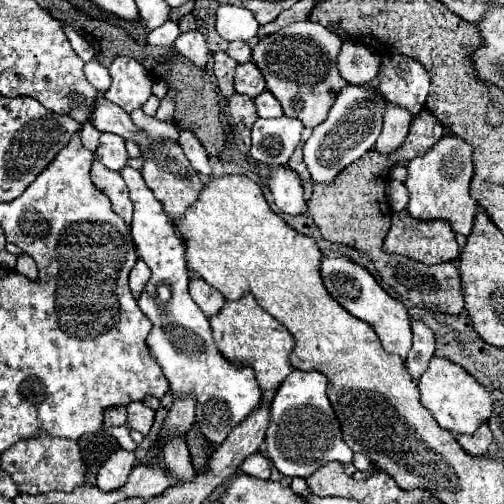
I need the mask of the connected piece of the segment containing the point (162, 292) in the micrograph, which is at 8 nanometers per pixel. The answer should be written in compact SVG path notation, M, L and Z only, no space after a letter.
M127 164L121 170L121 176L129 186L131 200L135 204L135 214L131 222L133 242L137 246L139 258L145 260L151 268L151 278L137 300L143 314L153 322L153 328L147 336L147 346L153 358L161 364L163 374L169 380L171 392L175 396L187 396L191 392L195 394L199 402L195 424L199 426L201 434L209 442L221 444L231 428L239 426L251 412L259 408L261 388L249 366L233 366L219 354L211 336L207 316L189 296L185 246L183 240L177 236L175 226L171 226L171 220L165 216L161 202L153 196L153 192L147 190L139 170Z

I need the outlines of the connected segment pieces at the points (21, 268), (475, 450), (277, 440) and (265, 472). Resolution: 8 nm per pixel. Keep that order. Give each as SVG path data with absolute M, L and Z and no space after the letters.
M23 254L23 256L17 258L17 266L15 266L15 270L17 270L19 274L31 278L31 282L35 282L35 280L37 280L37 274L39 274L35 260L33 260L31 256L27 256L27 254Z
M481 424L479 430L473 434L473 436L463 436L463 434L457 434L455 436L459 446L471 454L471 456L485 456L487 454L487 448L491 444L491 430L489 430L489 424Z
M293 370L273 398L271 422L267 428L265 444L271 462L283 476L307 478L323 464L349 464L353 460L353 452L343 442L339 420L329 404L325 390L327 378L323 374Z
M255 452L251 456L245 458L245 462L241 464L241 470L249 476L255 476L255 478L261 478L261 480L269 480L271 476L271 466L269 466L269 460L261 454L261 452Z

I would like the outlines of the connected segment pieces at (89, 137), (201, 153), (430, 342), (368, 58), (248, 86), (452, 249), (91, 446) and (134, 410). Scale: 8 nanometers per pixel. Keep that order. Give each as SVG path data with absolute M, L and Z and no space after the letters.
M91 122L83 124L83 128L81 128L81 140L83 140L85 148L89 148L91 152L95 152L97 142L99 142L99 130Z
M181 130L179 146L183 148L183 152L185 152L185 156L189 158L191 166L193 166L199 174L205 174L205 176L211 174L211 166L209 166L207 152L205 152L205 148L201 146L201 142L195 138L193 132L183 132L183 130Z
M413 322L413 346L405 360L407 372L413 380L419 380L435 354L435 336L423 322Z
M345 40L337 56L337 68L341 76L351 84L367 84L379 72L381 56L365 44Z
M253 62L239 64L235 72L235 92L247 94L249 98L259 96L265 90L265 80Z
M407 210L393 214L391 228L389 228L389 232L385 236L385 242L383 242L383 250L387 254L407 256L407 258L417 260L417 262L423 262L427 266L439 264L439 262L453 262L455 258L459 258L459 246L457 246L455 234L453 234L451 226L445 220L421 222L421 220L411 218Z
M93 432L93 434L85 434L79 438L79 446L81 446L81 454L83 460L87 464L87 486L95 484L97 472L103 466L103 462L119 450L119 444L113 436L105 434L105 432Z
M133 402L133 404L127 406L127 414L129 414L127 426L129 426L129 428L135 428L135 430L139 430L143 436L147 436L149 430L151 430L153 418L155 418L155 410L147 408L143 402Z

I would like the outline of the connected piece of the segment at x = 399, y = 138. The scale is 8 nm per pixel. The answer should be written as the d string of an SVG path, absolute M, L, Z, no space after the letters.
M387 102L385 108L385 120L383 120L383 132L375 142L375 152L379 154L391 154L399 150L409 134L409 124L411 124L411 114L395 104Z

